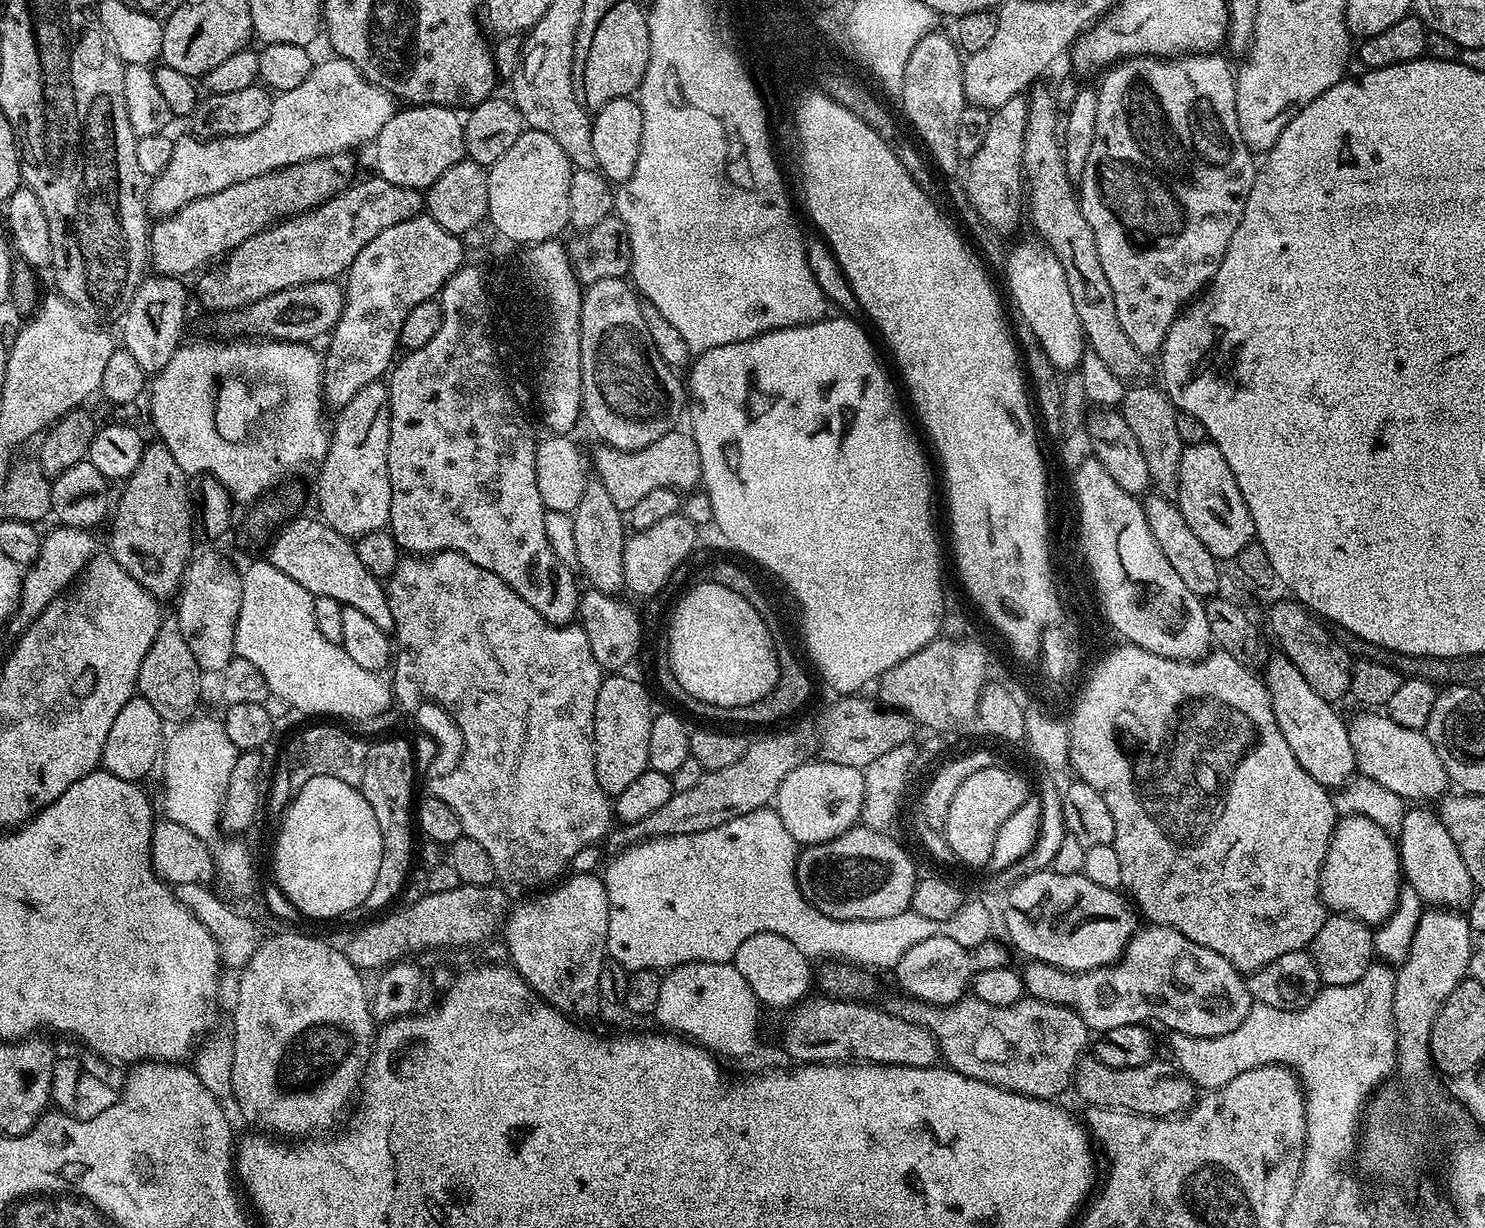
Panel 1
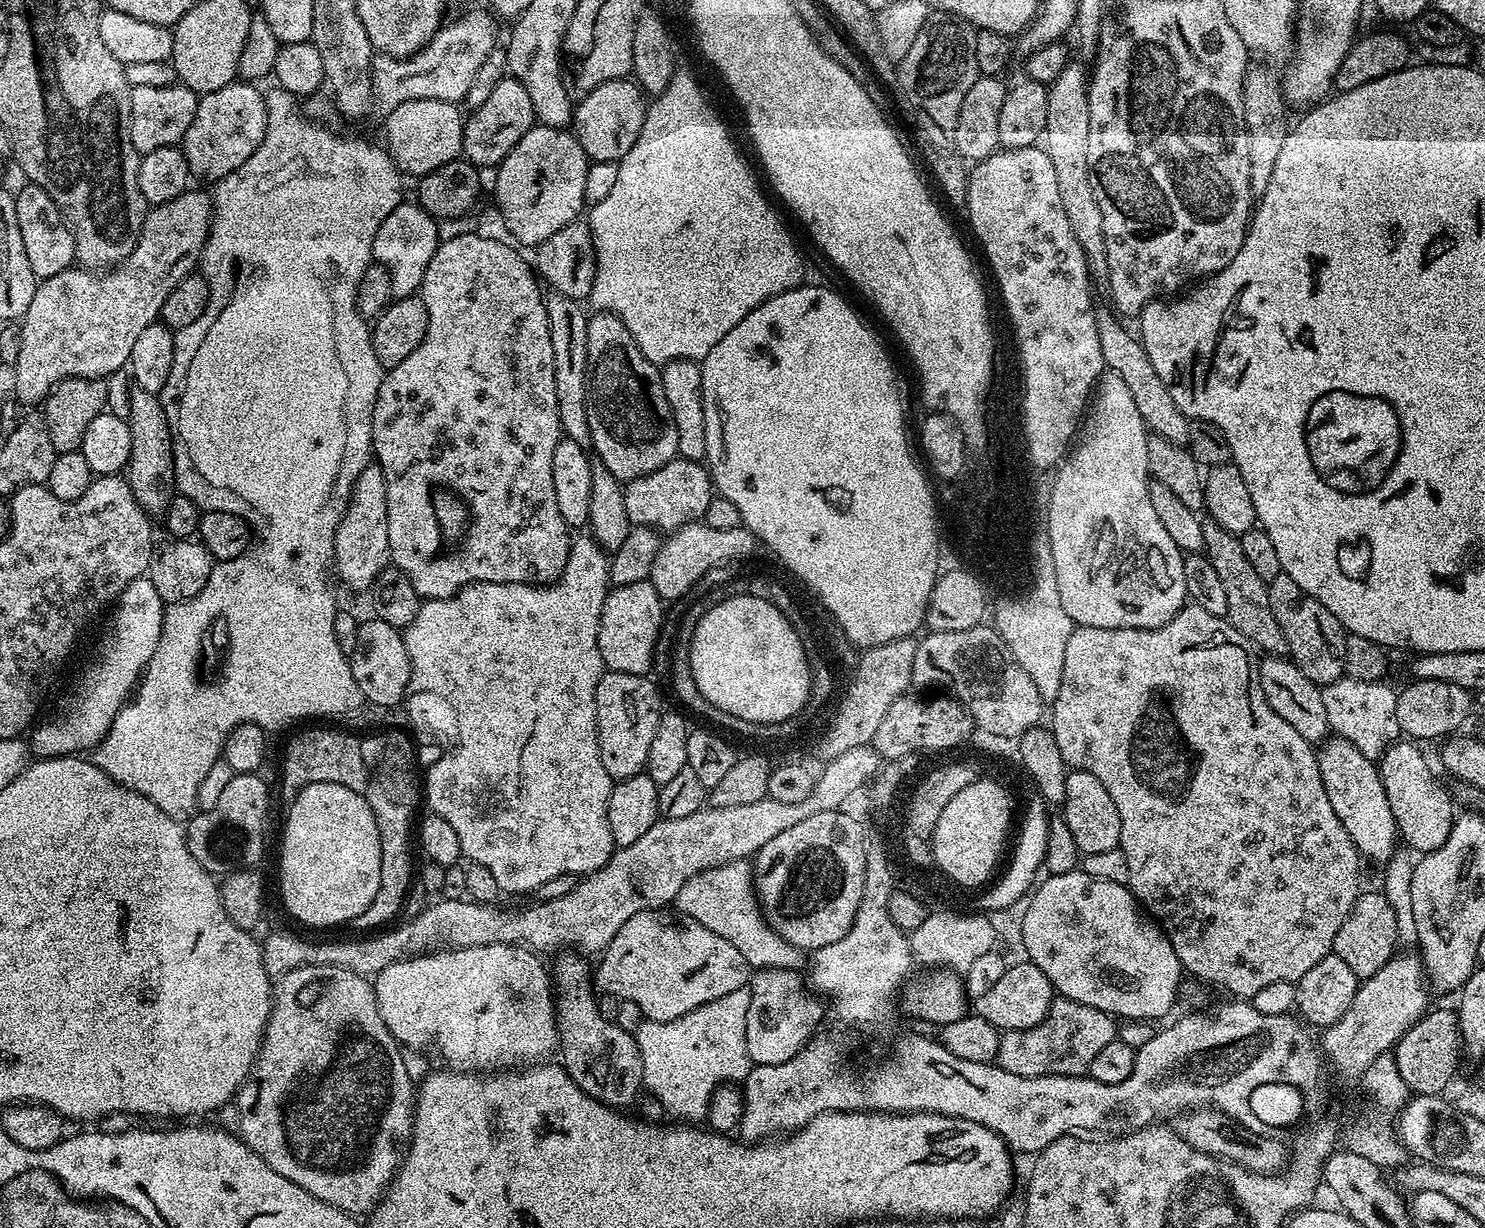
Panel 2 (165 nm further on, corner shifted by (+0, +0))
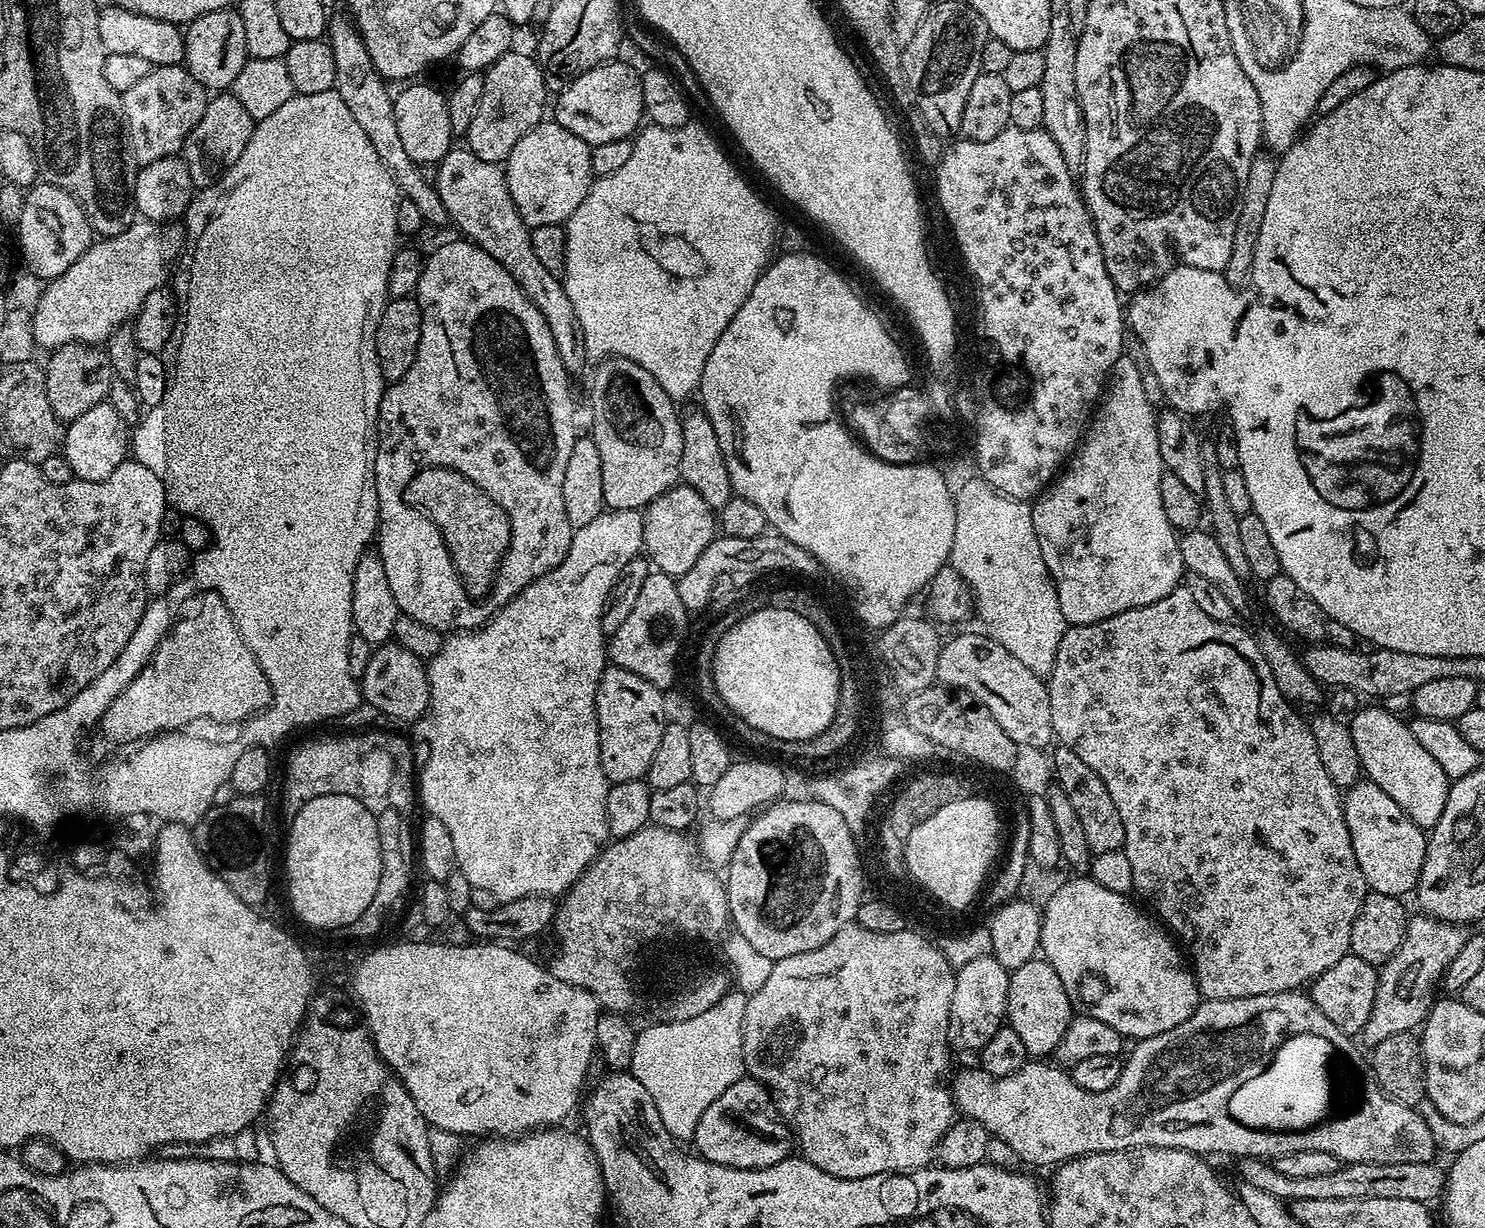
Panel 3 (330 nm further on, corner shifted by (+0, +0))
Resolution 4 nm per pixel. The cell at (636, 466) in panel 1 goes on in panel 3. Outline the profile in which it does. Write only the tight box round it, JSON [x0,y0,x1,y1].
[643,483,718,578]

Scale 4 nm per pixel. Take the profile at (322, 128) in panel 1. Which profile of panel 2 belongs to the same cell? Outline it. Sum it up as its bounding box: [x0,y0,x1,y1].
[372,11,498,113]

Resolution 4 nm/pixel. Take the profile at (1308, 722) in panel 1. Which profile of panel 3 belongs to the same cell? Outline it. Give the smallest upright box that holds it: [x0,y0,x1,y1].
[1343,778,1428,898]

